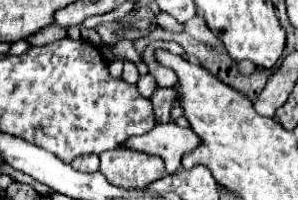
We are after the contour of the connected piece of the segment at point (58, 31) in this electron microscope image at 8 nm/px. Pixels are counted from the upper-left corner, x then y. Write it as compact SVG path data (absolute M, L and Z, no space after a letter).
M54 24L49 25L26 38L26 41L32 46L41 46L47 43L58 41L66 37L67 28L60 27Z

